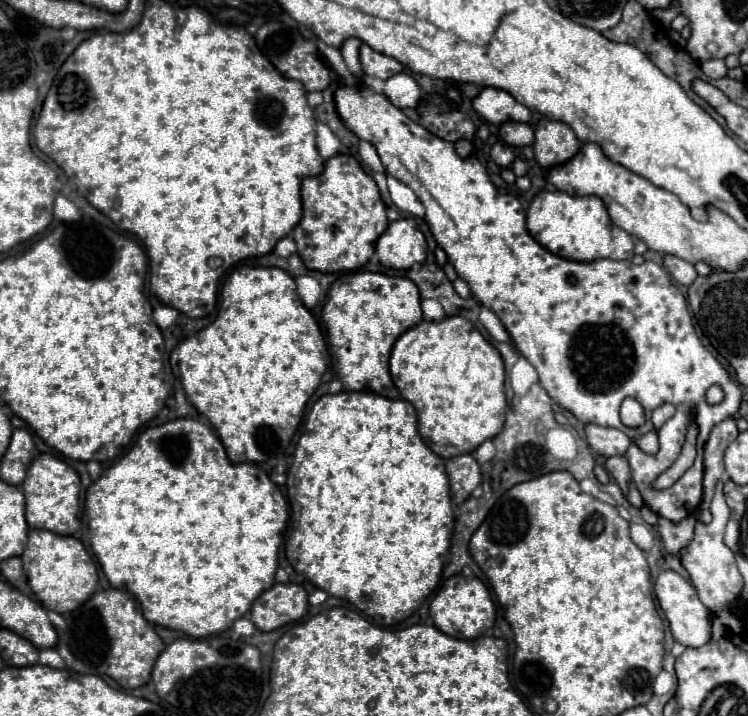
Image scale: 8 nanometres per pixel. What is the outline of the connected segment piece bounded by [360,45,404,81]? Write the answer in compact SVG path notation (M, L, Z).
M368 45L360 47L360 63L362 63L362 69L366 75L378 77L384 81L396 73L402 73L402 69L404 69L404 65L400 61L396 61L388 55L382 55L382 53L370 49Z

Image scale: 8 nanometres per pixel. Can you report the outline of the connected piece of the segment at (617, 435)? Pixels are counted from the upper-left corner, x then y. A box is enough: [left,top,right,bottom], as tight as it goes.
[586,425,630,457]

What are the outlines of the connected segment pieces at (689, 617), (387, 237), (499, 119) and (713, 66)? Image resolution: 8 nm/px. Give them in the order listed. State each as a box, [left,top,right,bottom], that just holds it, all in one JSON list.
[[654,571,710,647],[376,219,426,269],[472,87,530,125],[700,59,728,79]]

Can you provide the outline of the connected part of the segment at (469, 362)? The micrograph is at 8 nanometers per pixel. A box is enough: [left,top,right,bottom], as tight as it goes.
[390,317,506,459]

